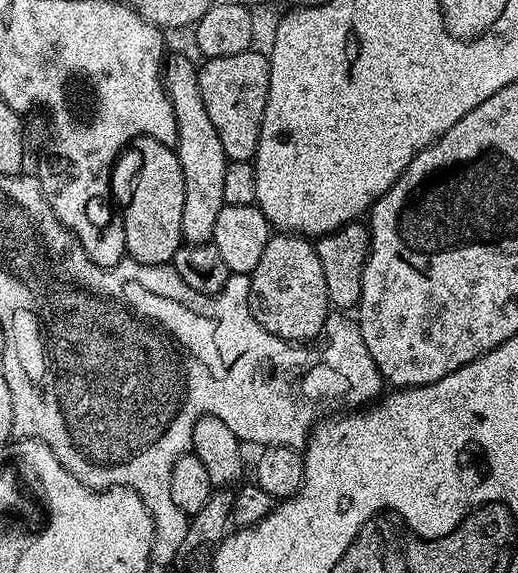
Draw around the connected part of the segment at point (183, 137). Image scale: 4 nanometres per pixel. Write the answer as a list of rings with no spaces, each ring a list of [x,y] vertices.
[[[184,54],[167,56],[164,61],[164,84],[170,96],[172,111],[178,124],[176,152],[184,171],[184,215],[180,222],[182,239],[188,245],[204,245],[211,240],[216,215],[225,205],[223,184],[227,159],[224,147],[220,147],[220,135],[204,111],[204,99],[200,99],[198,69]]]

